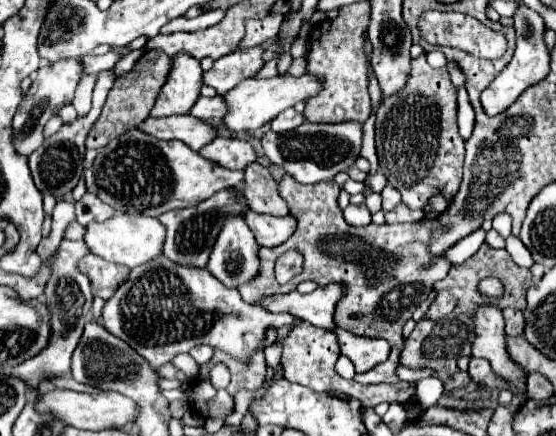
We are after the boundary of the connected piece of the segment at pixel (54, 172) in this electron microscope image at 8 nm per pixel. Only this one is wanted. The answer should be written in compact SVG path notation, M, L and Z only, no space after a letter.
M101 71L99 79L97 79L97 85L93 89L93 107L91 107L91 111L85 117L77 117L75 121L65 123L55 135L47 137L45 143L29 157L31 175L33 175L33 181L35 181L35 185L37 185L39 191L51 193L55 197L73 191L73 187L77 185L77 181L81 177L81 163L83 163L83 155L85 155L85 145L83 145L85 137L87 137L91 125L95 123L95 119L99 117L101 107L105 103L105 97L107 97L113 81L115 79L113 79L111 71Z

